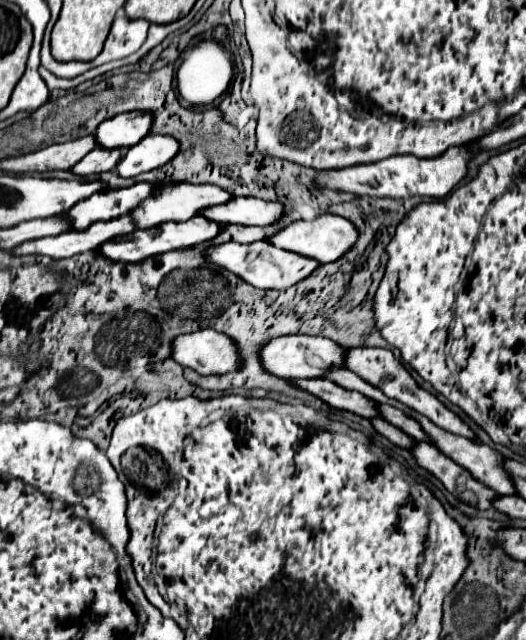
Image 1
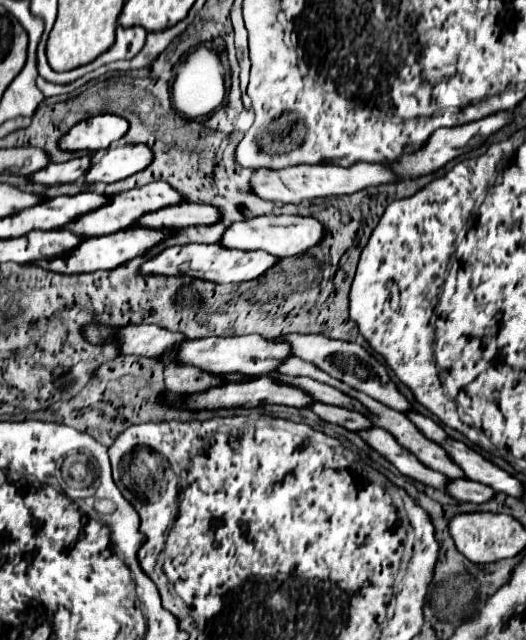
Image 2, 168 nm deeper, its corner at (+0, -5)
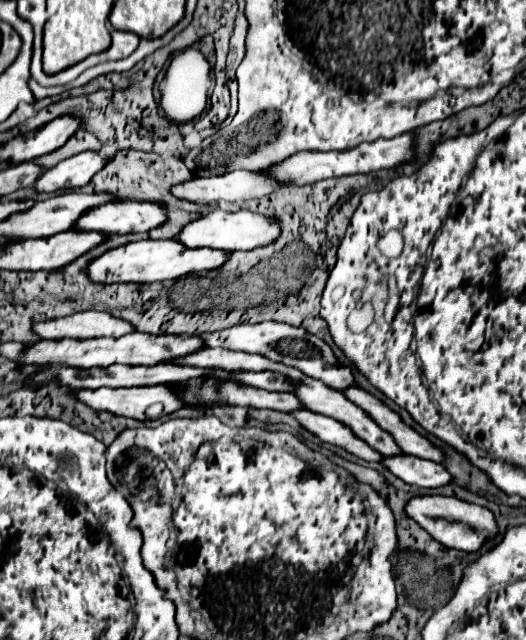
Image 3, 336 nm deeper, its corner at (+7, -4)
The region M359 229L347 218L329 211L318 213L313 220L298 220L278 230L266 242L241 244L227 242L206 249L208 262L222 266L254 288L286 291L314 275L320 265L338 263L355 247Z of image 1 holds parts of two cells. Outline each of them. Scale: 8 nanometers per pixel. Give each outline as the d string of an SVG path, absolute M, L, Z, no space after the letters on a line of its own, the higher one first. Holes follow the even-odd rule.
M329 211L318 213L313 220L298 220L292 224L278 230L268 242L282 248L283 250L308 256L320 262L320 265L338 263L355 247L359 240L359 229L356 224L352 224L347 218L339 216Z
M235 241L222 243L206 249L205 255L208 262L222 266L223 269L243 279L245 283L263 290L286 291L314 275L315 271L320 268L320 262L313 258L277 248L268 241L251 244L241 244Z

